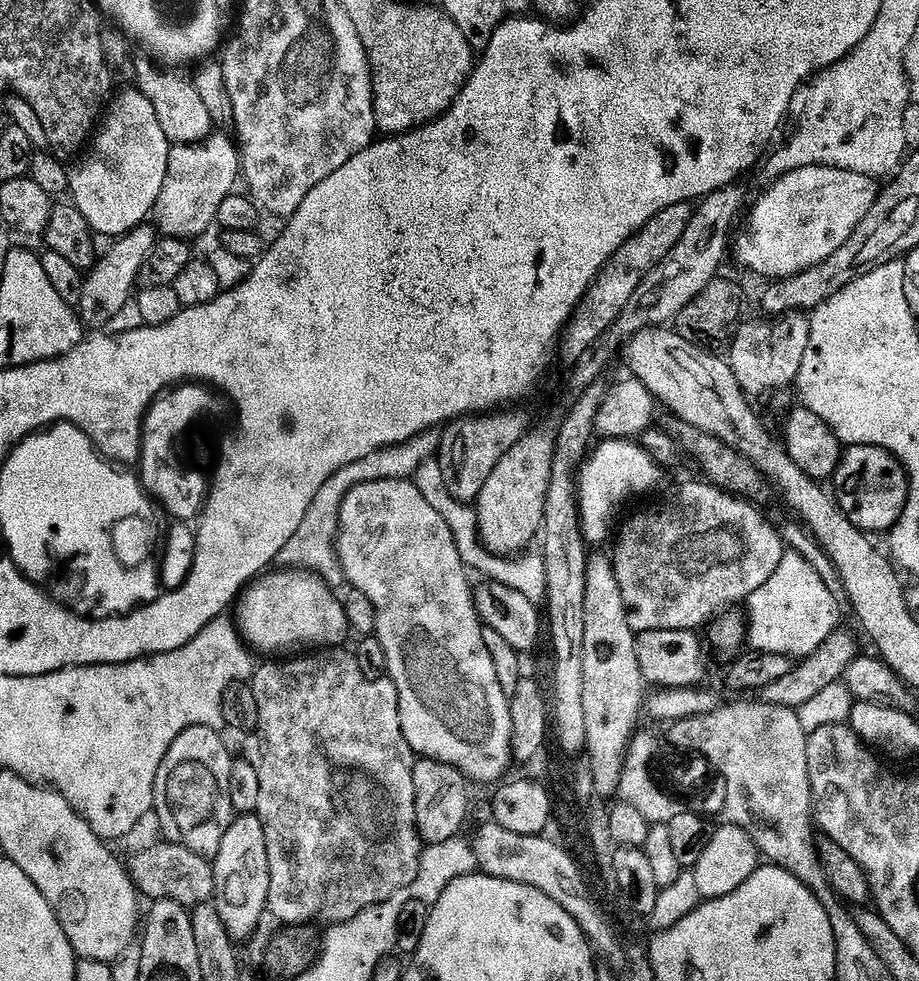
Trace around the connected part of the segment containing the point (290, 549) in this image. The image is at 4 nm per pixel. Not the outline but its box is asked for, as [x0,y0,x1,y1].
[277,428,441,591]

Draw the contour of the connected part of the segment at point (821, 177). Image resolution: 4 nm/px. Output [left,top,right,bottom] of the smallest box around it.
[740,166,882,282]

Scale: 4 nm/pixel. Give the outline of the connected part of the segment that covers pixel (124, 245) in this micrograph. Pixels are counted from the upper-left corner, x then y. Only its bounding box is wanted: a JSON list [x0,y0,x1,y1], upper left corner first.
[76,222,158,328]

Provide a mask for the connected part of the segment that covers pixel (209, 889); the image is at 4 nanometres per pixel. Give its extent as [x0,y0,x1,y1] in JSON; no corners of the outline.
[130,842,215,906]

